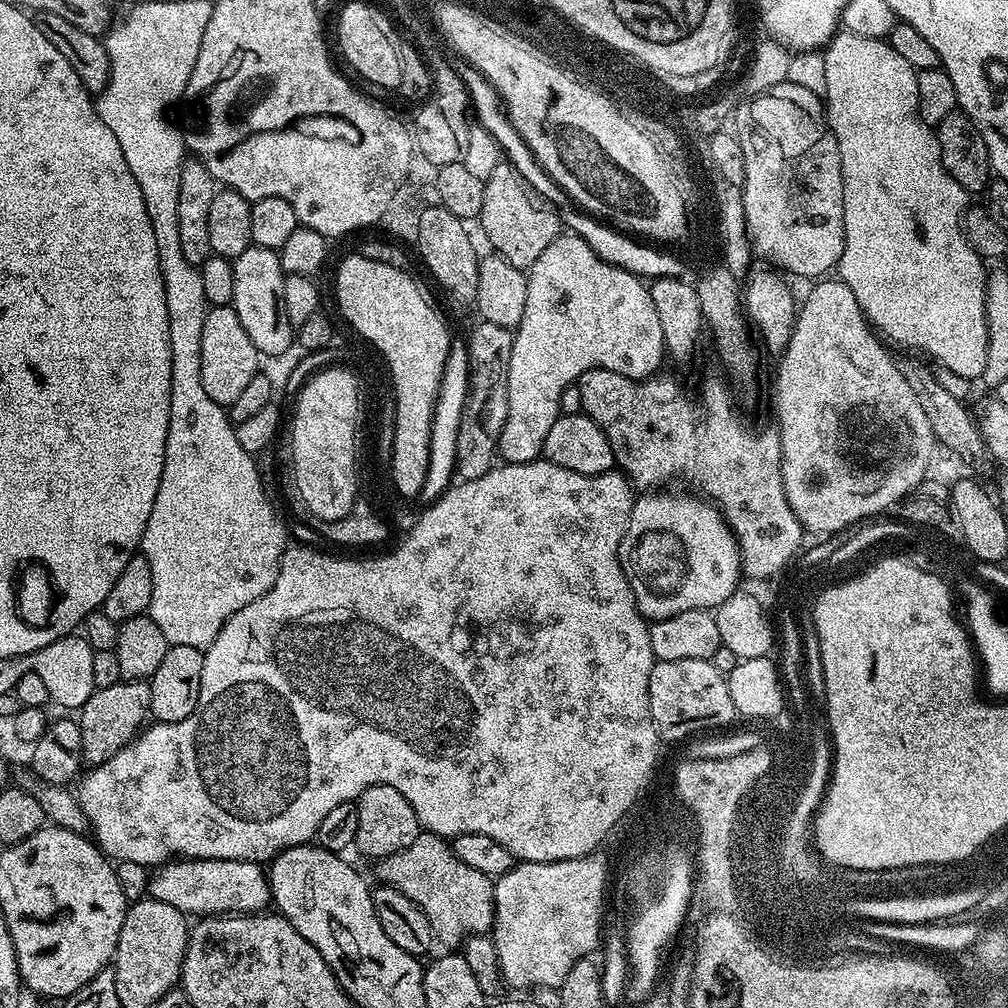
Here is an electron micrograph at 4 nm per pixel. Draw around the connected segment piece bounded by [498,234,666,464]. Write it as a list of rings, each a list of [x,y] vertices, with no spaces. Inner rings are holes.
[[[561,234],[557,236],[554,242],[550,242],[550,246],[546,246],[546,250],[542,250],[542,254],[538,257],[538,262],[534,262],[532,267],[527,269],[526,275],[528,278],[528,285],[526,286],[526,310],[524,311],[524,317],[519,328],[515,329],[512,337],[510,374],[508,375],[508,413],[506,414],[506,426],[500,435],[500,446],[498,449],[499,455],[510,464],[530,462],[537,459],[543,453],[546,434],[550,434],[550,426],[554,426],[554,422],[561,415],[559,410],[559,396],[568,386],[576,384],[580,376],[586,374],[586,370],[605,368],[606,370],[614,370],[614,374],[622,374],[626,378],[642,380],[646,376],[653,375],[659,369],[656,367],[663,360],[666,360],[664,339],[662,338],[662,325],[659,324],[658,314],[654,311],[654,302],[648,293],[648,284],[641,277],[619,268],[618,265],[607,264],[580,236],[573,234]]]

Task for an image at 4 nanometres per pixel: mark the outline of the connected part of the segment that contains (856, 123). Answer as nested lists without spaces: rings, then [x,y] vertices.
[[[843,30],[837,31],[836,35],[828,41],[822,55],[826,66],[826,92],[823,96],[826,101],[826,119],[840,151],[842,178],[844,179],[844,249],[838,265],[839,279],[844,280],[846,286],[850,286],[850,290],[854,290],[854,298],[858,298],[858,306],[863,310],[865,319],[885,341],[893,340],[898,347],[904,348],[900,350],[911,350],[913,353],[923,354],[925,357],[933,356],[944,367],[933,369],[938,386],[944,387],[945,391],[963,402],[964,405],[979,405],[986,394],[984,393],[985,385],[978,378],[983,377],[986,350],[988,349],[986,286],[988,285],[989,269],[964,236],[964,214],[970,207],[970,201],[968,201],[970,194],[962,186],[958,186],[958,182],[954,182],[954,178],[950,178],[946,166],[942,166],[942,154],[933,125],[926,123],[920,116],[917,71],[910,66],[910,62],[906,62],[906,58],[899,56],[884,40],[858,38],[858,34],[850,34]]]

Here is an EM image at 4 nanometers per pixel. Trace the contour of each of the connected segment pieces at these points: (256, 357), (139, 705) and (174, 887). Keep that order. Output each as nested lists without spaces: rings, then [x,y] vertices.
[[[212,306],[206,314],[206,322],[202,322],[202,387],[206,394],[214,398],[214,402],[230,406],[238,393],[250,383],[250,378],[258,374],[256,368],[262,361],[254,342],[250,342],[250,334],[242,330],[242,322],[238,322],[238,314],[231,306]]]
[[[121,679],[114,686],[95,689],[89,700],[78,709],[83,759],[92,766],[106,762],[114,754],[118,754],[118,750],[122,750],[136,739],[149,716],[150,686],[147,679]]]
[[[173,858],[167,864],[159,865],[148,877],[148,896],[158,902],[166,902],[166,906],[174,906],[174,910],[184,913],[189,918],[203,918],[206,916],[222,916],[225,914],[255,914],[265,911],[270,904],[270,889],[268,887],[268,873],[254,860],[193,860],[191,858]]]

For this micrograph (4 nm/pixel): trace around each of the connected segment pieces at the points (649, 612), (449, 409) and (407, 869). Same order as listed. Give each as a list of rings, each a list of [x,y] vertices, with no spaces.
[[[652,490],[635,497],[630,522],[620,543],[620,565],[630,582],[638,610],[649,622],[665,620],[686,610],[715,610],[738,591],[740,548],[720,509],[699,495],[675,496],[672,490]]]
[[[453,339],[446,354],[446,366],[442,370],[442,382],[438,386],[438,398],[434,406],[434,418],[430,426],[430,470],[426,470],[426,482],[422,486],[419,499],[431,502],[448,491],[454,480],[456,470],[456,451],[458,450],[458,426],[462,422],[462,410],[468,397],[470,382],[470,358],[468,346],[463,339]]]
[[[422,834],[417,840],[410,842],[406,850],[384,857],[375,867],[380,884],[388,884],[391,888],[402,890],[402,894],[406,894],[406,898],[410,898],[410,902],[417,904],[422,914],[426,914],[433,937],[448,947],[445,949],[459,949],[468,937],[479,936],[491,929],[496,913],[496,885],[493,877],[466,866],[466,862],[462,862],[462,858],[454,854],[451,843],[445,837]]]

